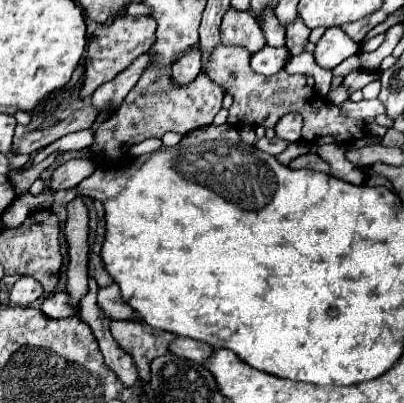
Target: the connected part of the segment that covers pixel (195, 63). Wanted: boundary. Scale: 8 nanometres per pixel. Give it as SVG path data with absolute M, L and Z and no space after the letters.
M194 49L180 57L172 65L172 77L174 77L176 83L184 85L184 83L190 83L201 72L201 68L201 52L198 49Z

